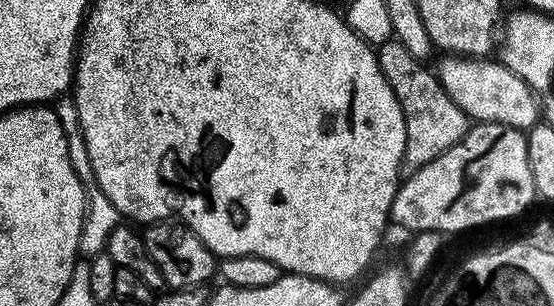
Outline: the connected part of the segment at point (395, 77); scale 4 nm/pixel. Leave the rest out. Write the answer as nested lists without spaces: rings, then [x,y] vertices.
[[[389,40],[375,47],[376,59],[402,108],[406,124],[406,148],[404,149],[404,166],[409,171],[430,164],[442,152],[454,148],[465,138],[470,129],[470,119],[446,92],[435,73],[428,71],[429,63],[418,59],[406,48],[406,44]]]

